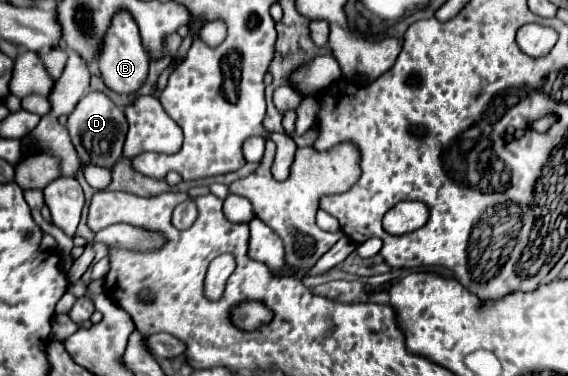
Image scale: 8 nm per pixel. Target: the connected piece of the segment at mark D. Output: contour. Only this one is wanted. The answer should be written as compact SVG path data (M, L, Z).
M102 92L86 94L78 102L76 110L68 116L66 126L70 132L72 144L84 164L112 168L116 164L116 160L122 156L122 146L124 146L124 138L128 132L128 122L126 122L124 112L120 108L116 108L114 102L108 96L104 96Z

